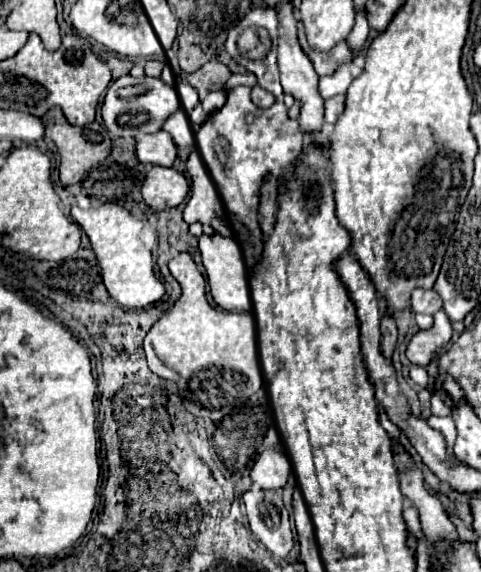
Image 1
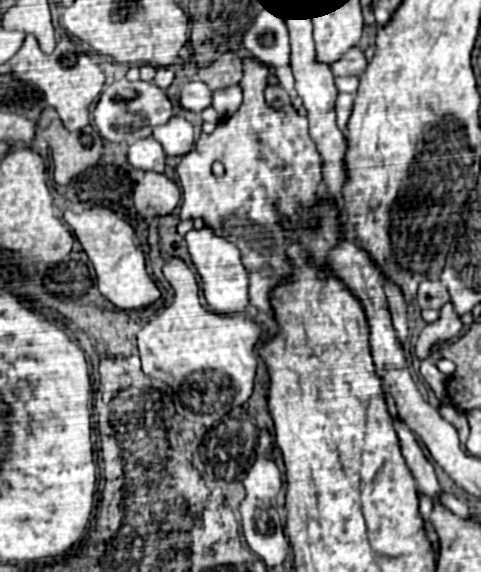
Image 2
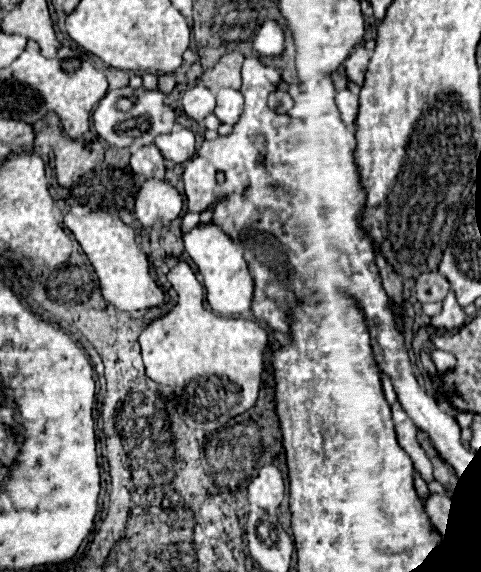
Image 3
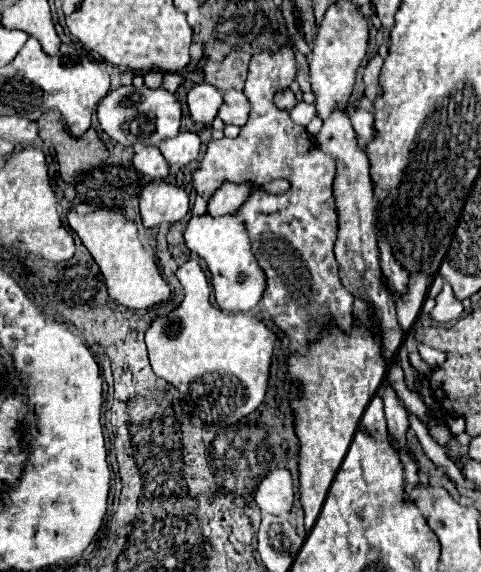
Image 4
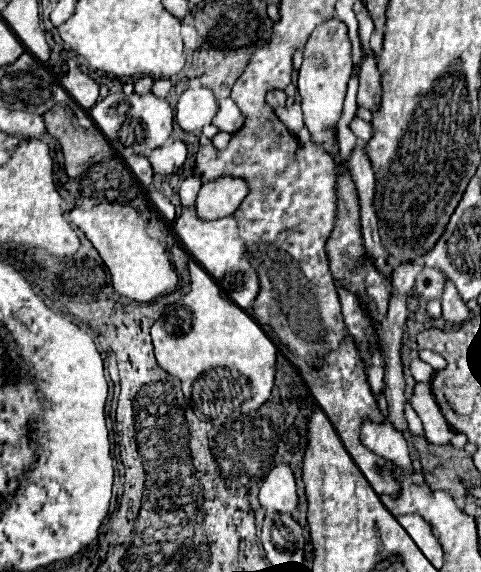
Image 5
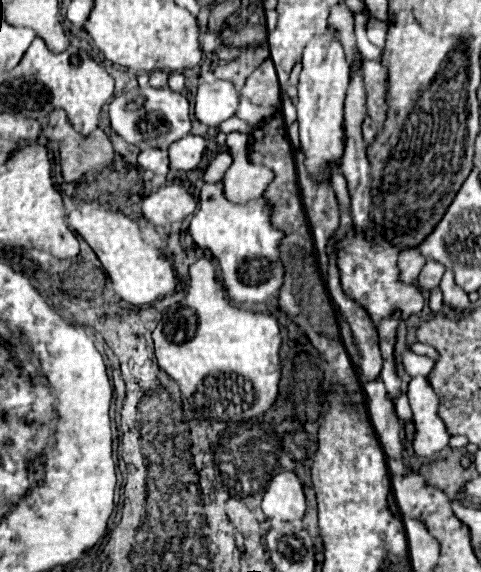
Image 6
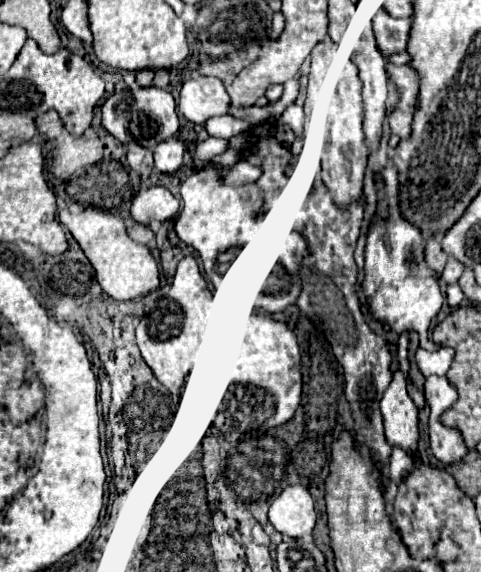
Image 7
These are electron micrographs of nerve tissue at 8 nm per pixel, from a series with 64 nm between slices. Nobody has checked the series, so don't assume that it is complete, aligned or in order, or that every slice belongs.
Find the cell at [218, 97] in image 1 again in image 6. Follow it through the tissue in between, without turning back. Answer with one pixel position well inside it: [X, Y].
[251, 114]

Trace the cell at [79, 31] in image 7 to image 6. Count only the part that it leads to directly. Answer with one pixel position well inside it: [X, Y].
[80, 8]

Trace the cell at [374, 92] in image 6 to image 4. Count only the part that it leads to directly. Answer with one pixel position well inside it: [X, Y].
[371, 80]

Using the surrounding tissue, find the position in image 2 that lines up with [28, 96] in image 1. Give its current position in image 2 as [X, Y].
[23, 98]

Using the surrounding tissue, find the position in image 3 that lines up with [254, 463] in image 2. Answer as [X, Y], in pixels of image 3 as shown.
[254, 467]

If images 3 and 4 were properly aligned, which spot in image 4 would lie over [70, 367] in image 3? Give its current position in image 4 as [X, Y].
[75, 365]

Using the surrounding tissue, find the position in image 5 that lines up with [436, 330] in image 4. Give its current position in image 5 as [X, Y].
[439, 339]

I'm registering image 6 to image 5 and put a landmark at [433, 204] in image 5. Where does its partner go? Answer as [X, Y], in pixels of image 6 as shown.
[431, 202]

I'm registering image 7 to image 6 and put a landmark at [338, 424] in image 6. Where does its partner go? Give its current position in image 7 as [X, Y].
[347, 434]

